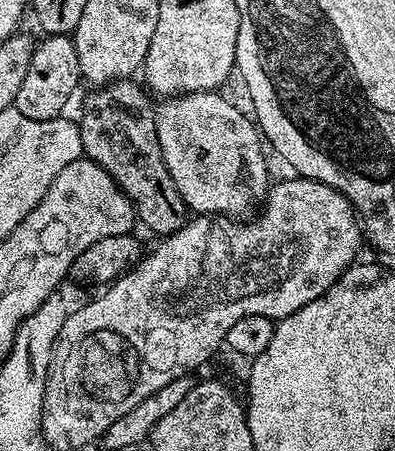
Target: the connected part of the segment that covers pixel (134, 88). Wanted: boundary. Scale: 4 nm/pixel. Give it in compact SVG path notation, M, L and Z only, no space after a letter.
M113 81L94 90L83 121L78 122L83 152L115 180L134 205L140 222L144 221L158 235L170 235L187 224L189 210L173 183L173 175L169 175L169 167L165 167L155 126L156 114L147 106L148 94L142 84L133 82Z

